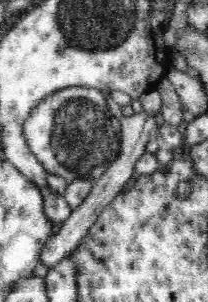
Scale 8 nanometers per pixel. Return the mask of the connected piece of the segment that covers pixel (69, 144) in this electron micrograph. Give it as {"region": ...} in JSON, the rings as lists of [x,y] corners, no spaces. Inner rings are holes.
{"region":[[[67,87],[47,95],[24,124],[24,136],[30,152],[42,166],[65,181],[84,177],[93,183],[99,179],[119,153],[120,125],[106,102],[104,92],[91,87]]]}

